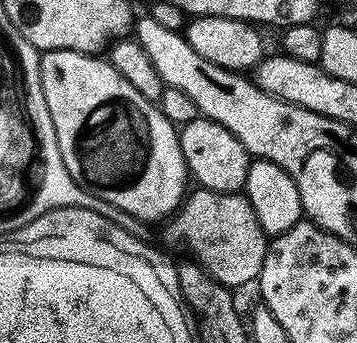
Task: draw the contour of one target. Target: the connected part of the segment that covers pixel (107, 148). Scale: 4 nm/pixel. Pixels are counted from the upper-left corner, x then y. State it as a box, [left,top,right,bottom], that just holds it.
[40,49,190,223]

